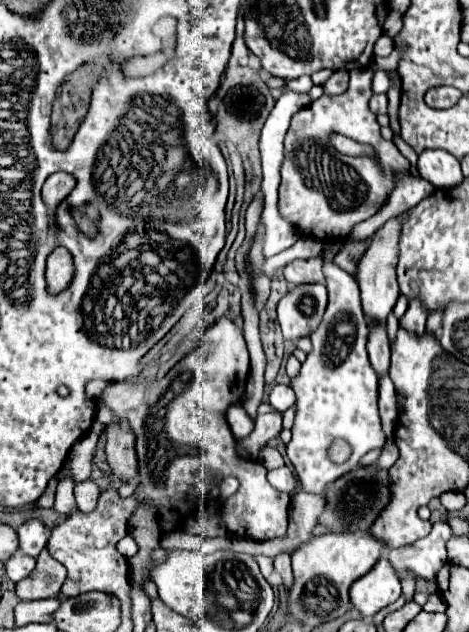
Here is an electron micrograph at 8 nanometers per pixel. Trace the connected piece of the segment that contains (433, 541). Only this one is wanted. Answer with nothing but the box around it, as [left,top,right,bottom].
[386,527,452,579]

